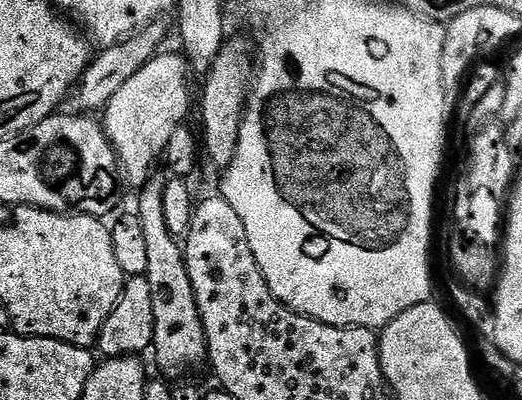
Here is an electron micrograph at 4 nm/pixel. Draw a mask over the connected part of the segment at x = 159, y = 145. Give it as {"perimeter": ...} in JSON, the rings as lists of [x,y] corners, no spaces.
{"perimeter":[[[159,53],[142,66],[140,73],[132,73],[132,77],[116,89],[112,101],[106,103],[100,122],[114,156],[118,158],[117,170],[125,186],[127,183],[133,189],[141,189],[151,179],[153,171],[150,170],[163,156],[172,133],[187,122],[190,85],[186,77],[188,66],[181,54]]]}

